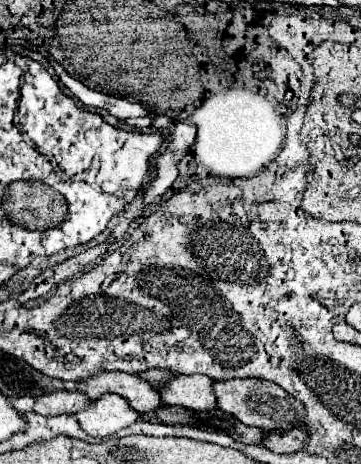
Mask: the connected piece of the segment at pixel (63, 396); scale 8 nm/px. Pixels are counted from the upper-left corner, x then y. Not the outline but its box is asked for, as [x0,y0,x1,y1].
[33,391,91,415]

